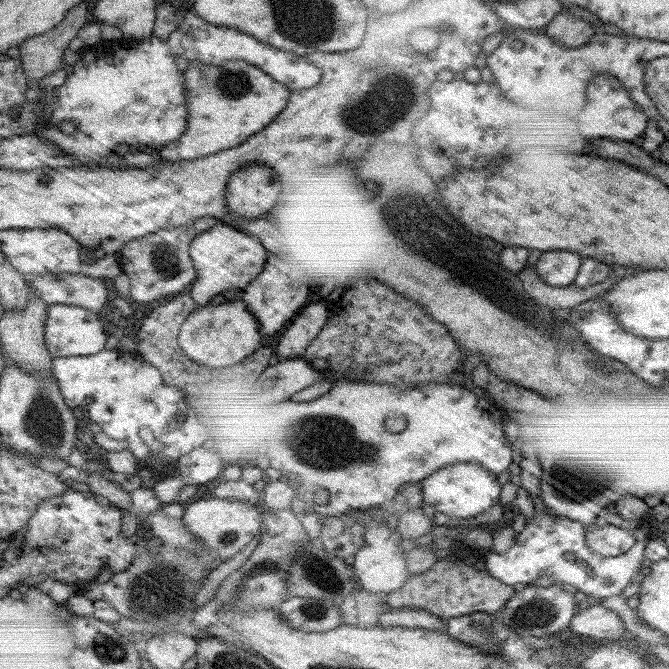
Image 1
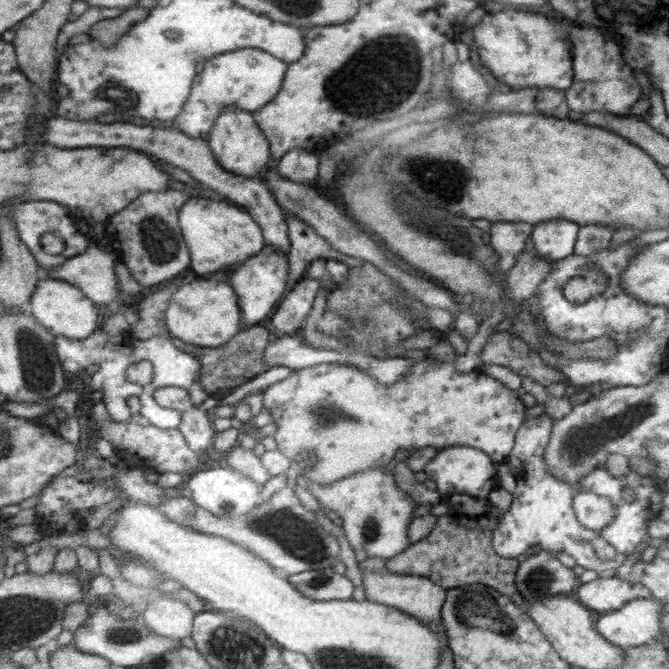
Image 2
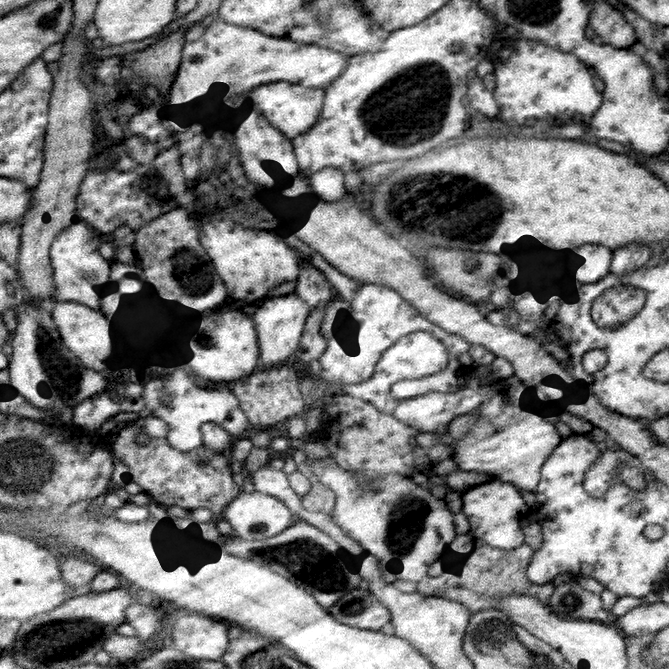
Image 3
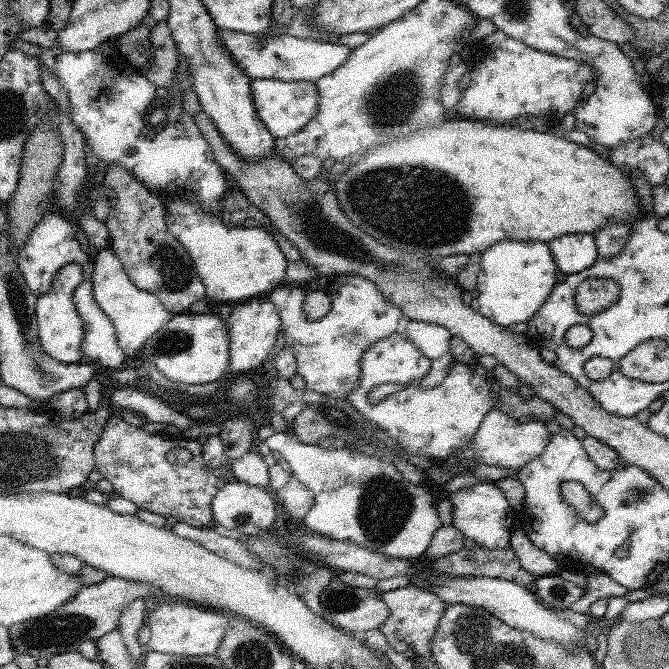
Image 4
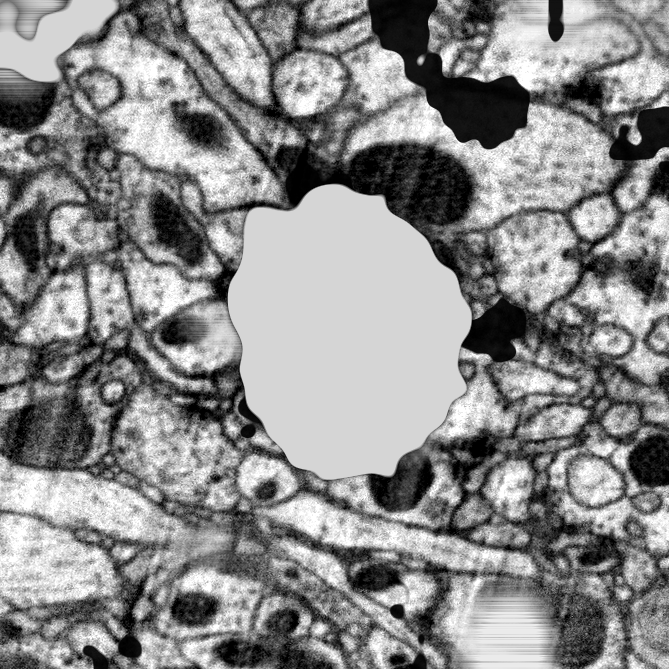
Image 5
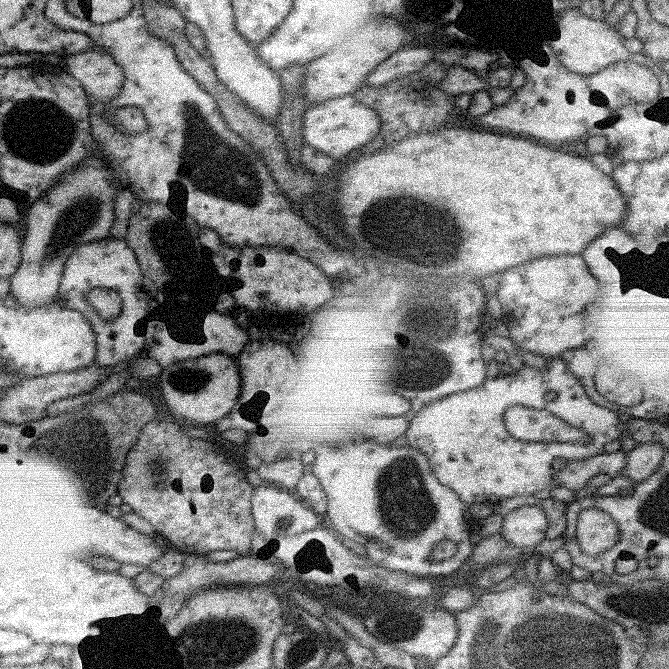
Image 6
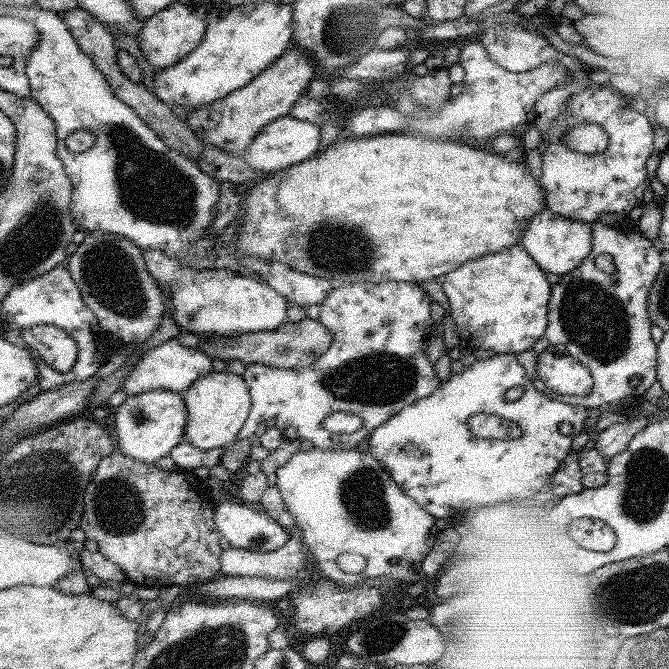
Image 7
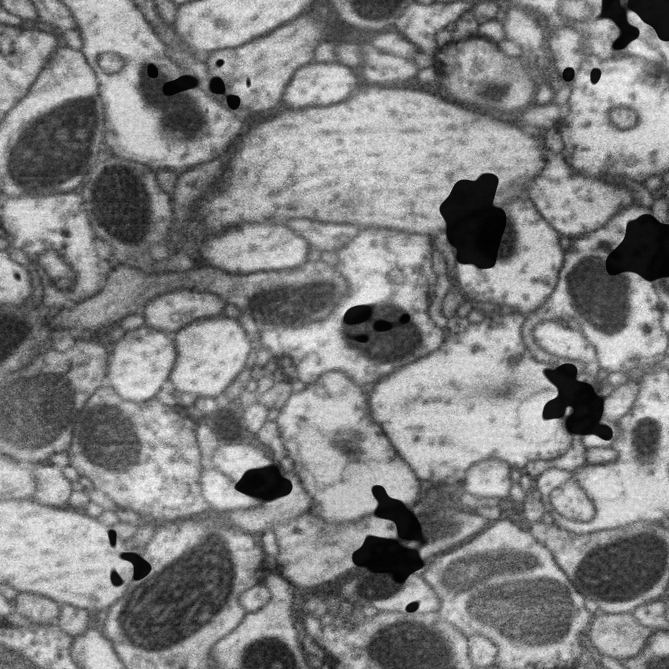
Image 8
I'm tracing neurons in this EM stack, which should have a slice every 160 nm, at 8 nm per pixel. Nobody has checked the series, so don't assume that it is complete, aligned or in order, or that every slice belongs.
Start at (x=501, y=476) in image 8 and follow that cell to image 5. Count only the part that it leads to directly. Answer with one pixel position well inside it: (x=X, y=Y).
(x=508, y=489)

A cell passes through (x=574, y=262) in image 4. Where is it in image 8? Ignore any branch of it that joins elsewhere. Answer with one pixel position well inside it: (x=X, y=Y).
(x=575, y=206)

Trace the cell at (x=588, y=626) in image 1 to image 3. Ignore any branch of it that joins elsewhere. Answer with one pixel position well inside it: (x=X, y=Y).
(x=644, y=620)

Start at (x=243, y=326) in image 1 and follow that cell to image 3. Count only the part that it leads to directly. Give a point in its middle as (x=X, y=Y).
(x=224, y=348)

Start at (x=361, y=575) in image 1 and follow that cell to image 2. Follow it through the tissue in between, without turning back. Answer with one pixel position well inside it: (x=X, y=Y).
(x=375, y=515)

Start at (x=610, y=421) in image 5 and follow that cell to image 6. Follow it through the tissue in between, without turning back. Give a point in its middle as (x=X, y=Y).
(x=644, y=460)

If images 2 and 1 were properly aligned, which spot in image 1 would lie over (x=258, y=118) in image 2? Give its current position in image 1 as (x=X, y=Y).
(x=266, y=143)

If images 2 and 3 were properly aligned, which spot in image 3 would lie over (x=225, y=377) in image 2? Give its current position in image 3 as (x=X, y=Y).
(x=252, y=405)

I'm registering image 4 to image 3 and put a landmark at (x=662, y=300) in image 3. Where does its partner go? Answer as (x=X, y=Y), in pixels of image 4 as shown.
(x=642, y=296)

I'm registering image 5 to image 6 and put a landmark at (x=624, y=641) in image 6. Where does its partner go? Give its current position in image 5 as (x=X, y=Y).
(x=618, y=591)

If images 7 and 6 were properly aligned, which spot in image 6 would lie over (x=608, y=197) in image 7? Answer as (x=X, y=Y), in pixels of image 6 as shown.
(x=668, y=204)

